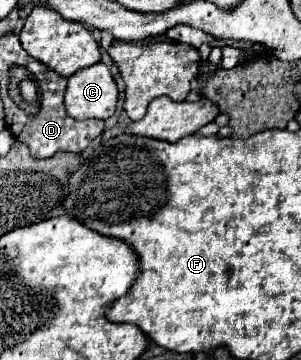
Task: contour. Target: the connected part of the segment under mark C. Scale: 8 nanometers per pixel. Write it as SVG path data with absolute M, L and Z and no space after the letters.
M105 63L79 69L69 77L65 107L73 119L107 119L115 113L119 89Z

